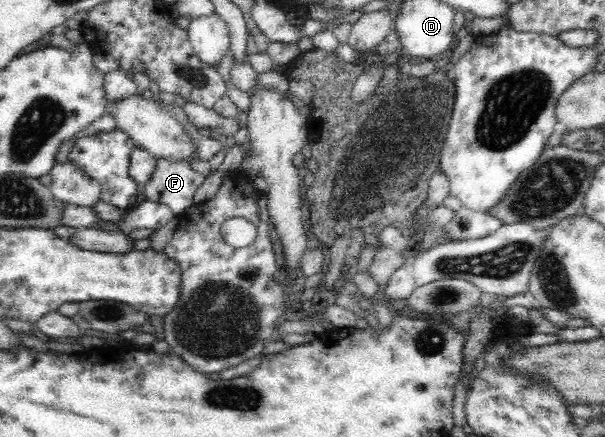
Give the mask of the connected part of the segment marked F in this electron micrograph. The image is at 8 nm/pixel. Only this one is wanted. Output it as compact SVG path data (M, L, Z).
M157 159L156 172L143 188L141 198L165 204L180 217L194 204L192 198L206 179L188 163Z

